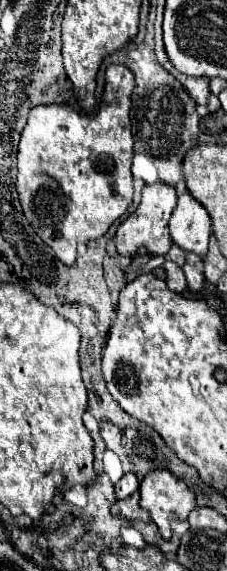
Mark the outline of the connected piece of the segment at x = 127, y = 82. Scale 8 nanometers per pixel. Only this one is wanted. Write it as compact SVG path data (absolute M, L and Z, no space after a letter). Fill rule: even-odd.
M118 64L108 66L106 70L106 88L102 94L100 108L90 114L82 116L70 110L66 104L50 104L50 106L36 106L30 110L28 124L22 132L18 144L18 200L22 204L24 216L34 228L34 232L48 244L56 258L72 266L76 260L76 246L86 244L90 240L102 238L108 228L126 212L132 204L132 122L130 122L130 104L132 104L132 90L134 90L134 74Z

